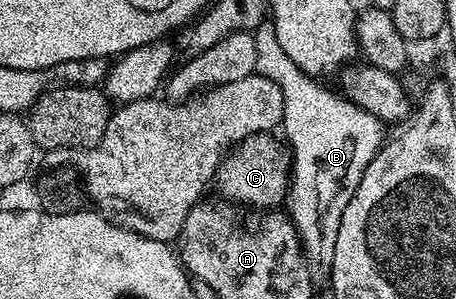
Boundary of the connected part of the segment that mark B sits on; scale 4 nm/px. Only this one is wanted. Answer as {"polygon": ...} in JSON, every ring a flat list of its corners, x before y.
{"polygon":[[263,23,253,30,256,43,256,67,261,77,272,79,284,95,284,115,281,132,290,136,288,148,292,154,290,188,284,202,285,212,296,227,302,241,302,251,310,264,310,276,326,279,330,275,330,264,336,255,336,235,340,231,340,219,348,199,356,195,360,179,368,163,378,154,384,144,383,122,376,115,365,113,360,107,337,92,325,89,325,84,302,73,280,47,276,39,276,27]]}

